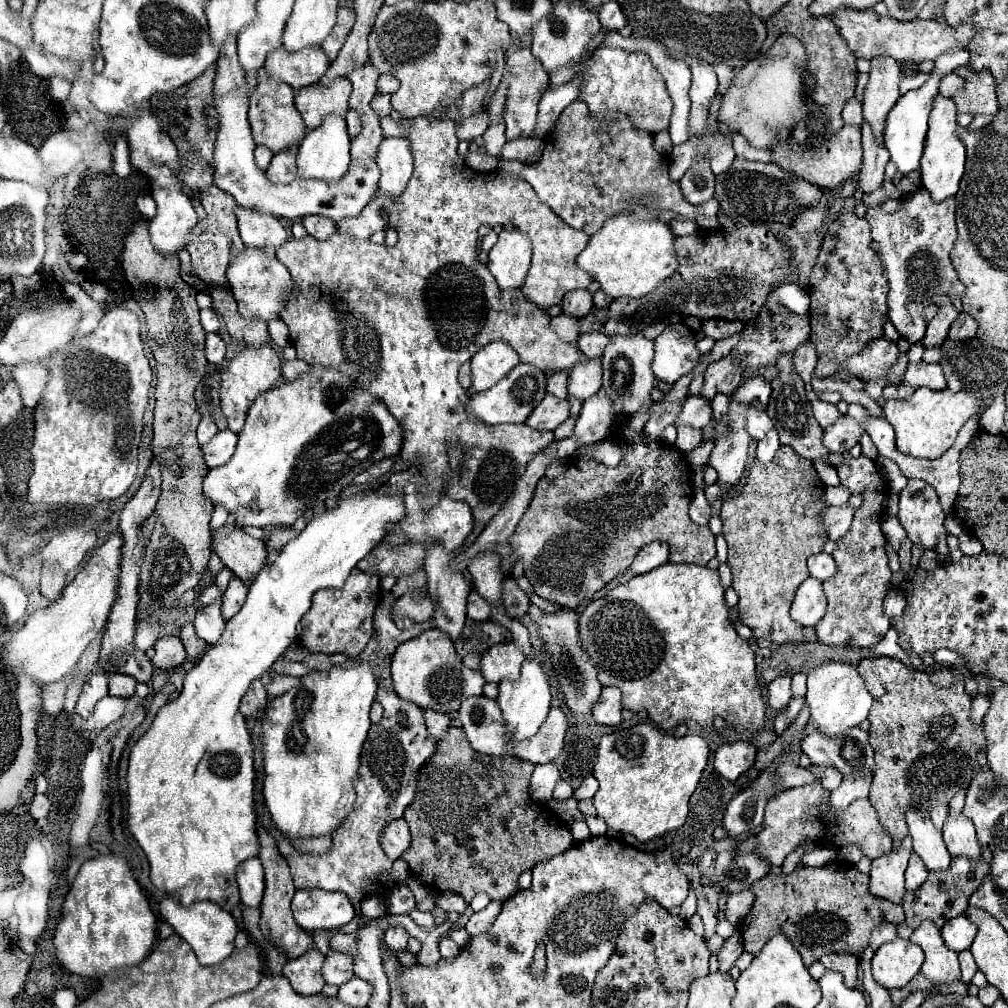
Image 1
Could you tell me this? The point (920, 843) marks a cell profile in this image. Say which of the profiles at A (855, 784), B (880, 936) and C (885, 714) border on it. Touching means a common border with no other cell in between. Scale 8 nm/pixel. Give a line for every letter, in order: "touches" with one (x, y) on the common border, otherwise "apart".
A: apart
B: apart
C: touches (916, 811)

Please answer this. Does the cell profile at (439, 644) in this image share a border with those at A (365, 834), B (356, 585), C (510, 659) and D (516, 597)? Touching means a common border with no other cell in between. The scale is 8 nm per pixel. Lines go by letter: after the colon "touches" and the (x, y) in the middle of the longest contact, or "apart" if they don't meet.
A: touches (407, 699)
B: apart
C: touches (482, 676)
D: apart

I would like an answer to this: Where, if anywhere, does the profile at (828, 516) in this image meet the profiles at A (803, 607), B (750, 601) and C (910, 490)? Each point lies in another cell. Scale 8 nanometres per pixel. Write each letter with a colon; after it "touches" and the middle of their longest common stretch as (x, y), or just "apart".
A: apart
B: touches (822, 522)
C: apart

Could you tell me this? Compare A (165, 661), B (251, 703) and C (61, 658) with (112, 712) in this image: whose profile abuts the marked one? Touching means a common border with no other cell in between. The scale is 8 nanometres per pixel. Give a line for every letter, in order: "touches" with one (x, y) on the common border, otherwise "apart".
A: apart
B: apart
C: apart

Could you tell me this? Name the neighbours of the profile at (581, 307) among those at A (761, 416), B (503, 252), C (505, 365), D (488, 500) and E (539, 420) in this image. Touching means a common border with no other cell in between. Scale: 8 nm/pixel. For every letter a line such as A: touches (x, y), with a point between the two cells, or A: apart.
A: apart
B: apart
C: apart
D: touches (569, 291)
E: apart

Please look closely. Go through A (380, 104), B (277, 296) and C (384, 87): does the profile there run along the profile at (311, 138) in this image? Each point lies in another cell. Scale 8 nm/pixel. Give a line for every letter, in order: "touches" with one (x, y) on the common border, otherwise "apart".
A: apart
B: apart
C: apart

